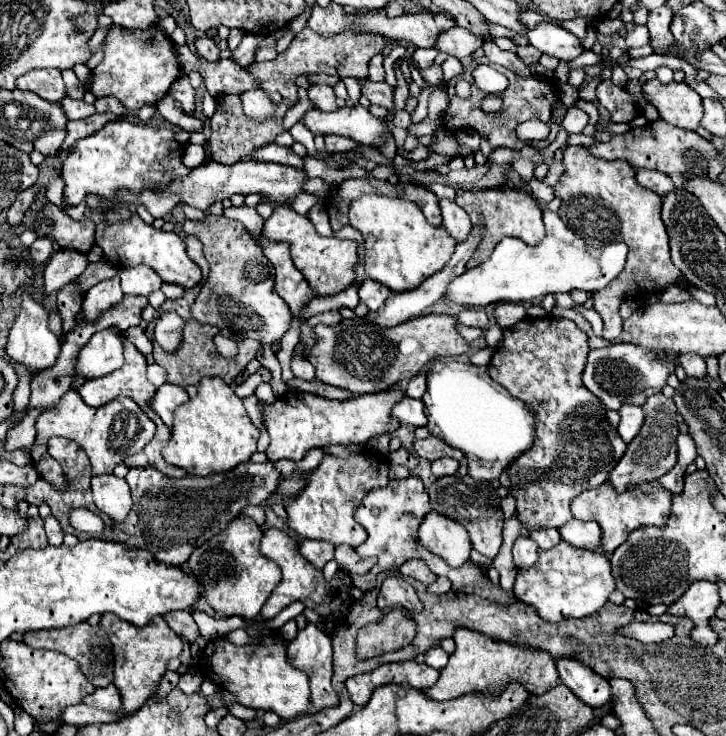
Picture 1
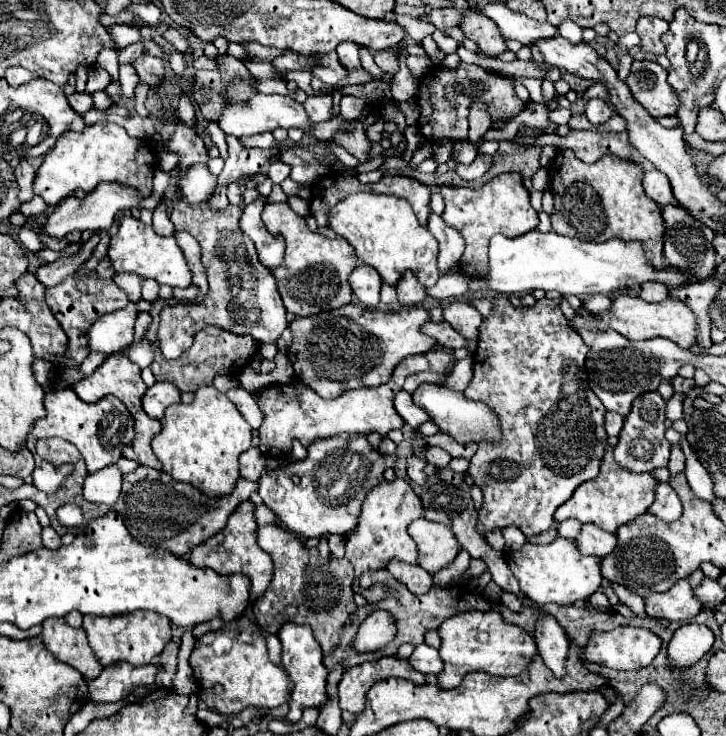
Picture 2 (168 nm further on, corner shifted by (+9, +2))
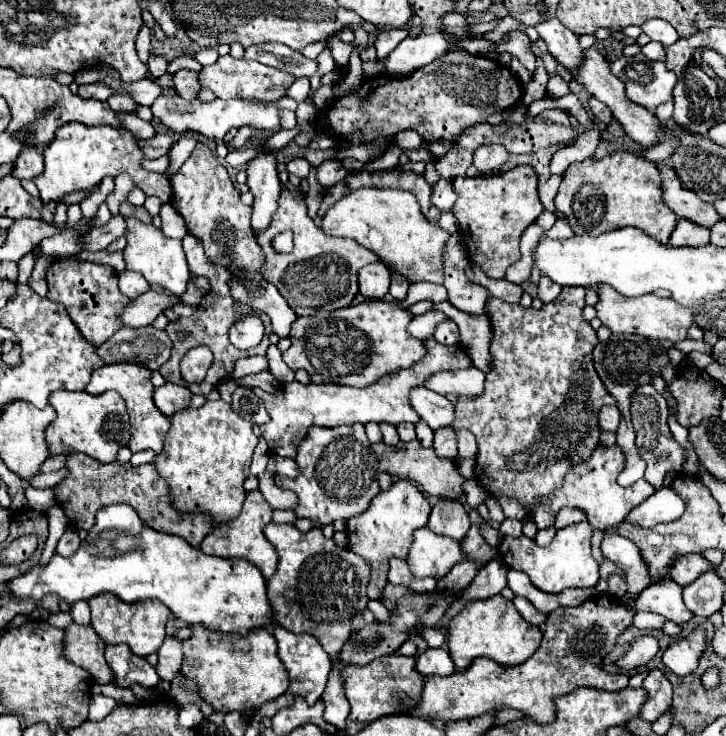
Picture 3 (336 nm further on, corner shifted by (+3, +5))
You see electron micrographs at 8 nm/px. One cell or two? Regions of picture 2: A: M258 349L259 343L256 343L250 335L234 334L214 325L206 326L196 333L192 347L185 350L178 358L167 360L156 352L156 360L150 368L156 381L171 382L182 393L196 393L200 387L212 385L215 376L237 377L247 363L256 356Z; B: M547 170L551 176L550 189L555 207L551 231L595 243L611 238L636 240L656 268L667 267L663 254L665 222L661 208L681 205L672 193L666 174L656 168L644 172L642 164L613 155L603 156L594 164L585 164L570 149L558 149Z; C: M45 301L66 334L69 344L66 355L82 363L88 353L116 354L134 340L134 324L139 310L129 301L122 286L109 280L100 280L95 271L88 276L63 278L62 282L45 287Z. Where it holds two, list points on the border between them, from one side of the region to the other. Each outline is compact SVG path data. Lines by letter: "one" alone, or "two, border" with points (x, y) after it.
A: one
B: two, border (645, 172), (642, 175), (643, 190), (661, 207)
C: two, border (129, 301), (120, 309), (104, 313), (88, 329), (88, 348), (91, 351)

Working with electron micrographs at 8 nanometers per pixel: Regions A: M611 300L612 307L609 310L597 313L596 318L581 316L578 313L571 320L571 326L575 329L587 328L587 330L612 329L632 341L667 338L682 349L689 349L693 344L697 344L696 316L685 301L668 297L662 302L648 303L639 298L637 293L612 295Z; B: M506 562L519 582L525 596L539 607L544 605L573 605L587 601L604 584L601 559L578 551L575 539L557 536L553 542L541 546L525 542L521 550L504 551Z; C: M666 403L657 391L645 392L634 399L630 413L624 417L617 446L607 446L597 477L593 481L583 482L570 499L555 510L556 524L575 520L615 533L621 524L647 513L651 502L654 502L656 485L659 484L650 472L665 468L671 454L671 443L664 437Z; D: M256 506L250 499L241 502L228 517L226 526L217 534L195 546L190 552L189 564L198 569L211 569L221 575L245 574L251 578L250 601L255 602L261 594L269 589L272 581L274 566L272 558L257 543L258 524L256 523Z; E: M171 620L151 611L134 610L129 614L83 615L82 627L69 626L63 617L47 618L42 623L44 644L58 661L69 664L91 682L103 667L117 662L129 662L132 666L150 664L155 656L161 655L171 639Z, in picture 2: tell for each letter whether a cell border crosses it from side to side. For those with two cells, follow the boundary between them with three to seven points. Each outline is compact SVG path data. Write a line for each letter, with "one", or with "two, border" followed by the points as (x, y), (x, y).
A: one
B: one
C: two, border (614, 448), (612, 456), (619, 465), (638, 472), (647, 471), (649, 473)
D: one
E: two, border (81, 628), (85, 631), (93, 654), (103, 666)

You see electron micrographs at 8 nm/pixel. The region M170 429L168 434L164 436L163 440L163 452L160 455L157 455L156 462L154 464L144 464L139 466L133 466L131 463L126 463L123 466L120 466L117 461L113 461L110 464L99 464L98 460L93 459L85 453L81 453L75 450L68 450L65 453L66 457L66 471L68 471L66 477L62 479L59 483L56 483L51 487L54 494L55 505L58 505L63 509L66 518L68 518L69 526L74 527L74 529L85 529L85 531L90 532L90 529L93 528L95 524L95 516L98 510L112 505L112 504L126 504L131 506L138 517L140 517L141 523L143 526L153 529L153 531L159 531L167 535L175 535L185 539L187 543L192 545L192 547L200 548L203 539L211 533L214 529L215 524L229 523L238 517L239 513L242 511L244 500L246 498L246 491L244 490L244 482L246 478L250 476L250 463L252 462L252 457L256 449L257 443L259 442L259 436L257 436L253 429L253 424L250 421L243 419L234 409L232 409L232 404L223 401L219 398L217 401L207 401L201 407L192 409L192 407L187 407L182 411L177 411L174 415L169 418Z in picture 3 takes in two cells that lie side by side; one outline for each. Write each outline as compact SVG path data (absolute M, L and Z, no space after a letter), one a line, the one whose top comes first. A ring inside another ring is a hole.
M219 398L217 401L207 401L201 407L192 409L192 407L187 407L187 409L183 409L182 411L177 411L174 415L169 418L170 421L170 429L168 430L168 434L164 436L163 440L163 452L160 455L157 455L156 462L154 462L154 466L156 467L156 471L165 481L168 482L168 486L170 487L173 506L179 511L188 511L188 512L204 512L208 513L215 519L215 524L221 523L229 523L229 521L233 521L238 517L239 513L242 511L242 507L244 504L244 500L246 498L246 491L244 490L244 482L246 478L250 476L250 463L252 462L252 457L254 451L256 449L257 443L259 442L259 436L257 436L253 429L253 424L250 421L243 419L234 409L232 409L232 404L223 401L223 399Z
M68 450L66 457L66 477L51 487L55 505L63 509L69 526L74 529L85 529L90 532L95 524L98 510L112 504L131 506L143 526L167 535L175 535L185 539L192 547L200 548L203 539L211 533L215 519L204 512L179 511L173 506L172 495L168 482L156 471L153 464L133 466L126 463L120 466L117 461L110 464L99 464L85 453Z

